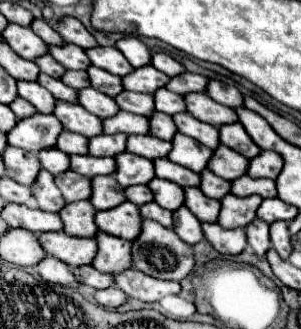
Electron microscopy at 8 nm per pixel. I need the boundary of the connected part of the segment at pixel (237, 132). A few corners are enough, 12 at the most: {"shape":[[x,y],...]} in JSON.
{"shape":[[241,123],[219,129],[221,143],[253,159],[261,147],[245,133]]}

